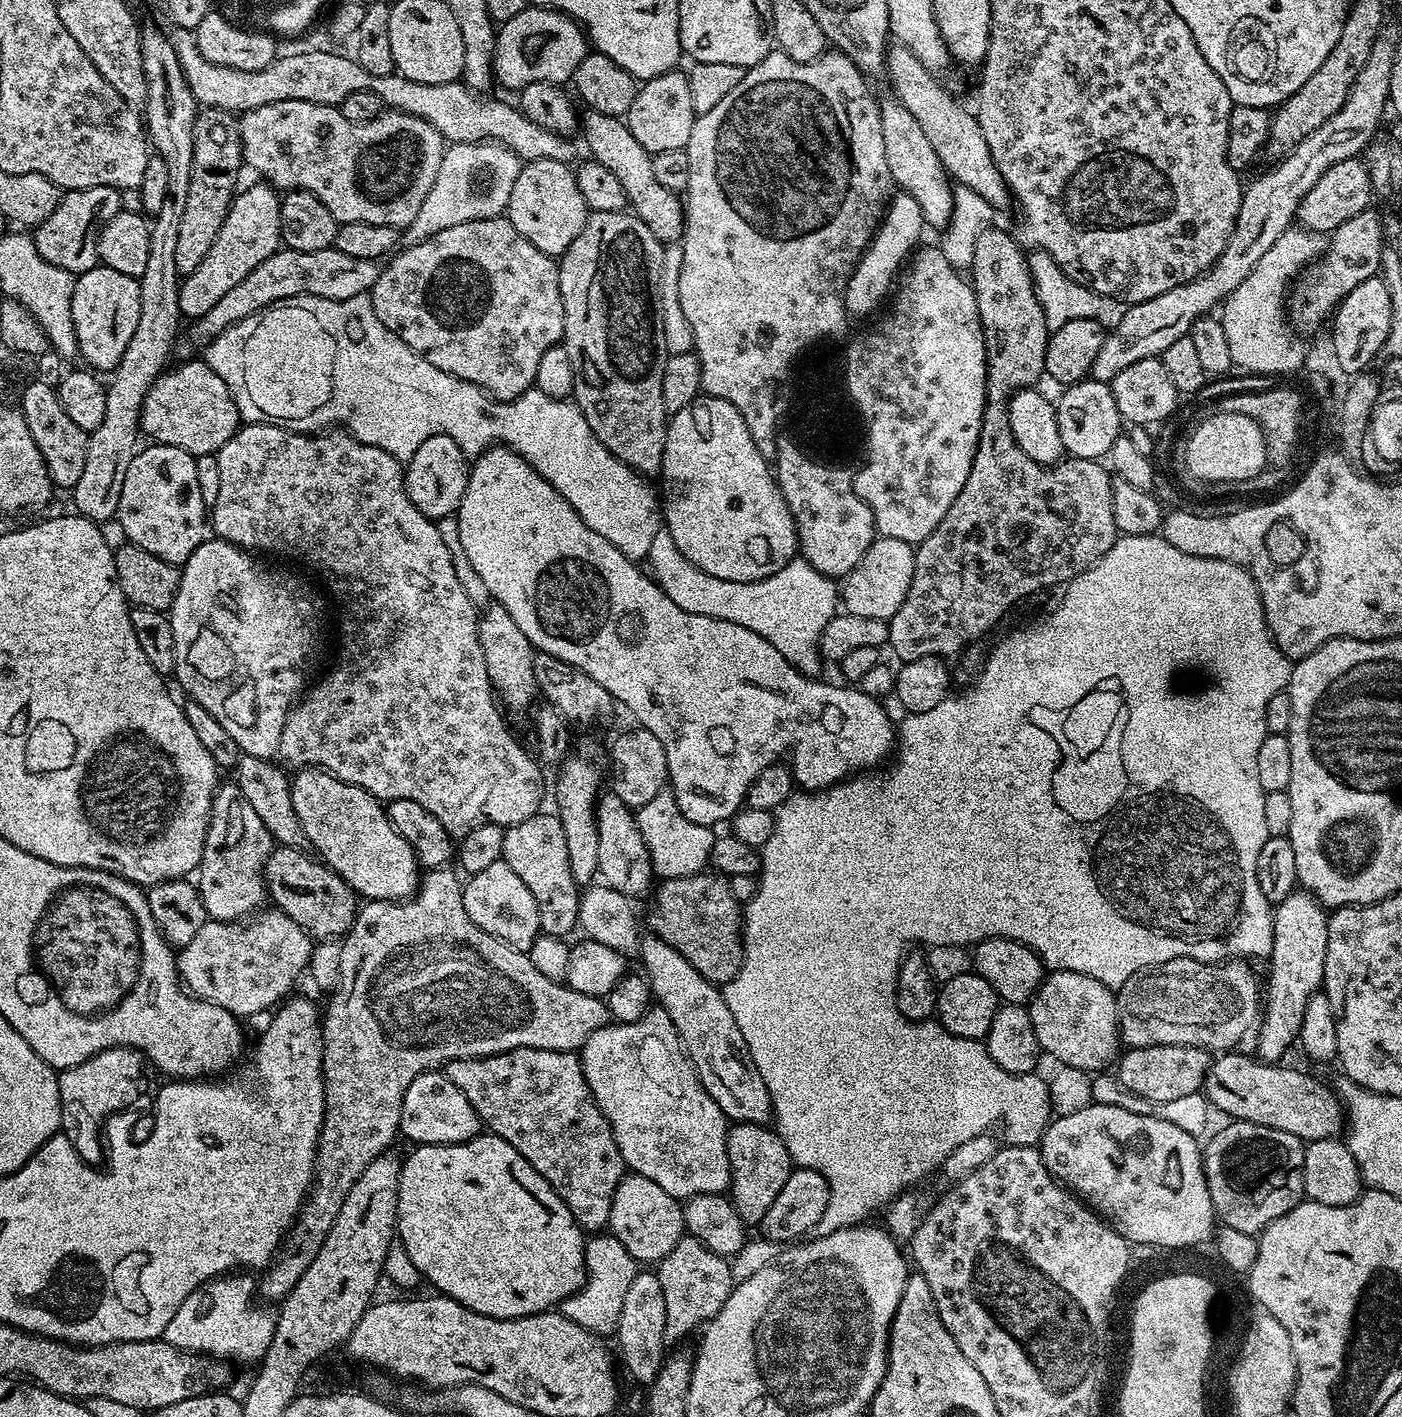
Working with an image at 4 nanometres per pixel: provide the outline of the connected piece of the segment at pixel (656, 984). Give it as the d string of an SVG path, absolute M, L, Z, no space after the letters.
M648 934L641 939L639 958L644 963L642 972L652 989L655 1003L670 1014L684 1055L691 1062L706 1094L714 1098L729 1121L764 1124L772 1116L772 1099L766 1090L766 1082L762 1082L750 1058L742 1030L738 1030L738 1022L734 1022L734 1014L730 1014L730 1006L726 1006L723 991L704 980L686 958L657 936Z

